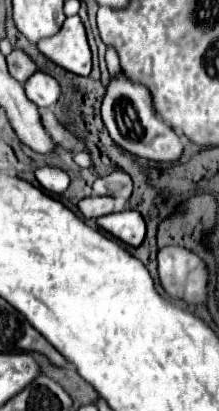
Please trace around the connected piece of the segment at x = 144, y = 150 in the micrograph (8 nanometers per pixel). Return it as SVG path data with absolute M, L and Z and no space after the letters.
M125 73L109 77L109 83L105 87L103 105L101 105L101 117L103 117L103 123L111 139L119 147L123 147L125 151L137 157L145 157L151 161L177 161L183 153L183 145L179 137L173 133L173 129L167 123L163 123L157 117L149 89L141 83L131 81Z

